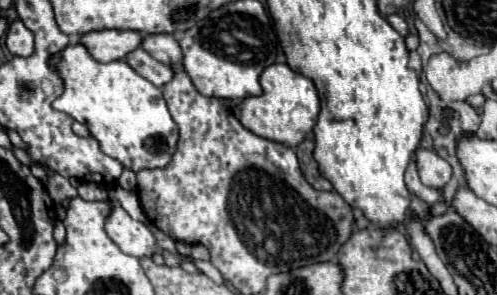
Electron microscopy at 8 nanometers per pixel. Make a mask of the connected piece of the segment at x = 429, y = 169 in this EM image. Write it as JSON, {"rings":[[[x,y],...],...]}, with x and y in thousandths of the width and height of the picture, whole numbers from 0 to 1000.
{"rings":[[[839,502],[835,508],[835,556],[847,597],[847,617],[867,637],[891,637],[907,603],[907,563],[899,542],[879,529],[871,508]]]}

